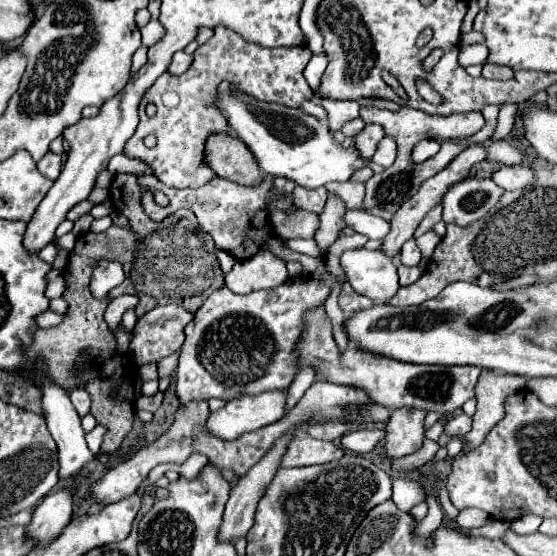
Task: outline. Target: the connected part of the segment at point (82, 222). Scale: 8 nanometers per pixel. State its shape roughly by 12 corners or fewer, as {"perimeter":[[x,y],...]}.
{"perimeter":[[89,213],[74,222],[72,233],[77,237],[90,230],[93,217]]}

